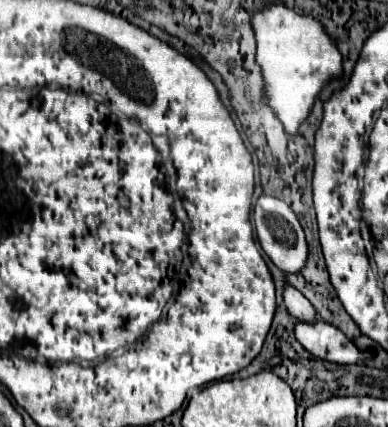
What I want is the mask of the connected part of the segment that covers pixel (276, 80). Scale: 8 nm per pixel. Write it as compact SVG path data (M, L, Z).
M274 4L256 12L252 16L252 26L258 42L258 64L262 66L270 94L270 106L286 132L296 136L322 86L328 82L328 78L338 78L342 74L342 56L318 20L296 14L286 6Z

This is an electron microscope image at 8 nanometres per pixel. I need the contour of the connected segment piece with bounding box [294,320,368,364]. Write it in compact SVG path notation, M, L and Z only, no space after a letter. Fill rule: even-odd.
M318 320L314 326L306 326L304 322L296 322L296 338L298 342L320 360L336 362L336 364L358 364L366 360L366 352L358 350L338 328L326 326L326 322Z

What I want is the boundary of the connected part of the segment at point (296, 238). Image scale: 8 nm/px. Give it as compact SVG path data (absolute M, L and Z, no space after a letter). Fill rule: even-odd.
M260 196L254 208L254 226L262 244L262 250L268 254L268 258L286 274L298 274L308 260L308 242L304 236L304 230L298 222L298 216L294 214L294 210L284 204L282 200L274 198L274 196Z

